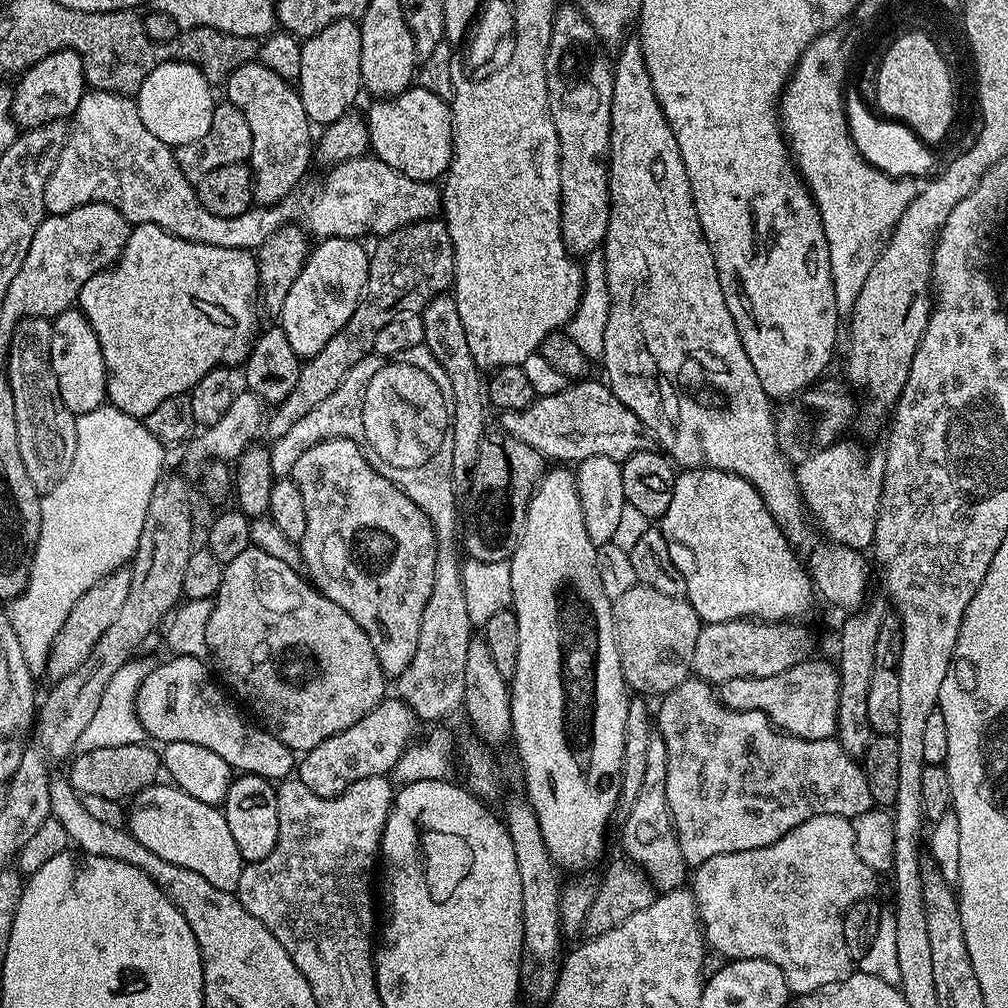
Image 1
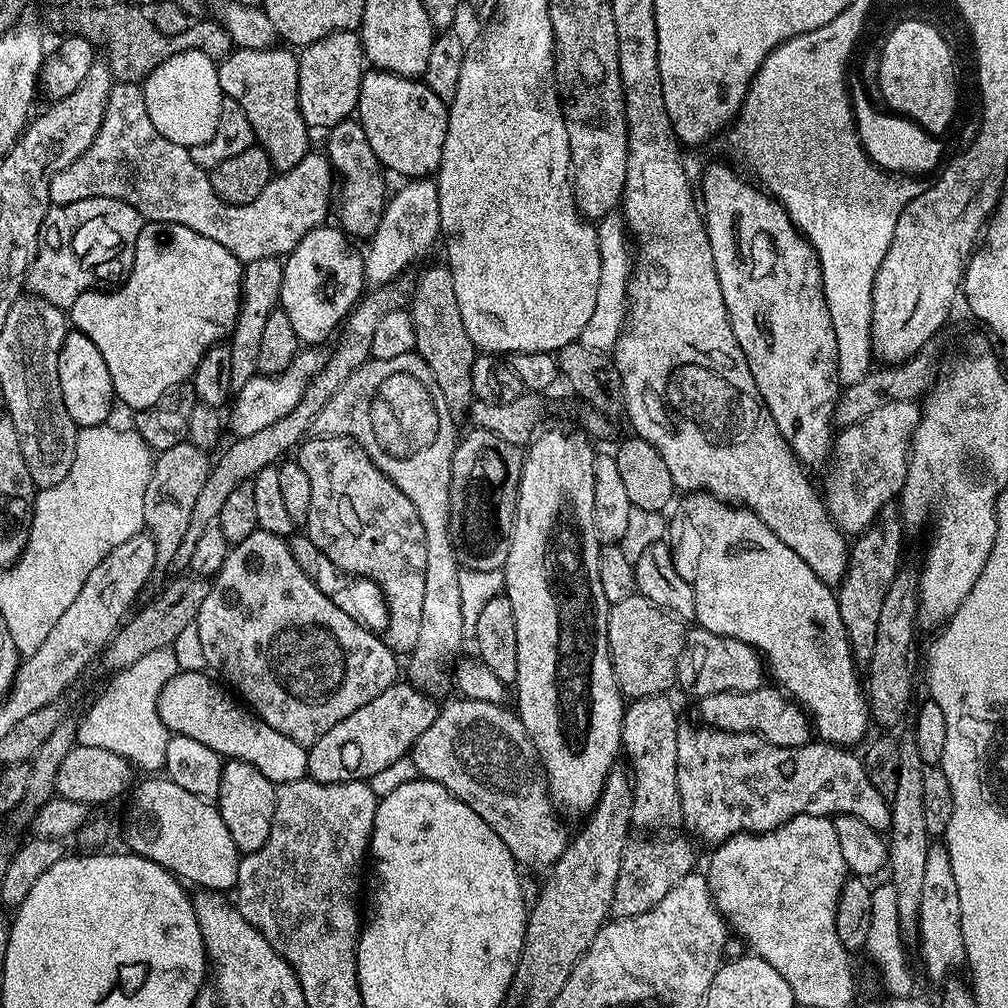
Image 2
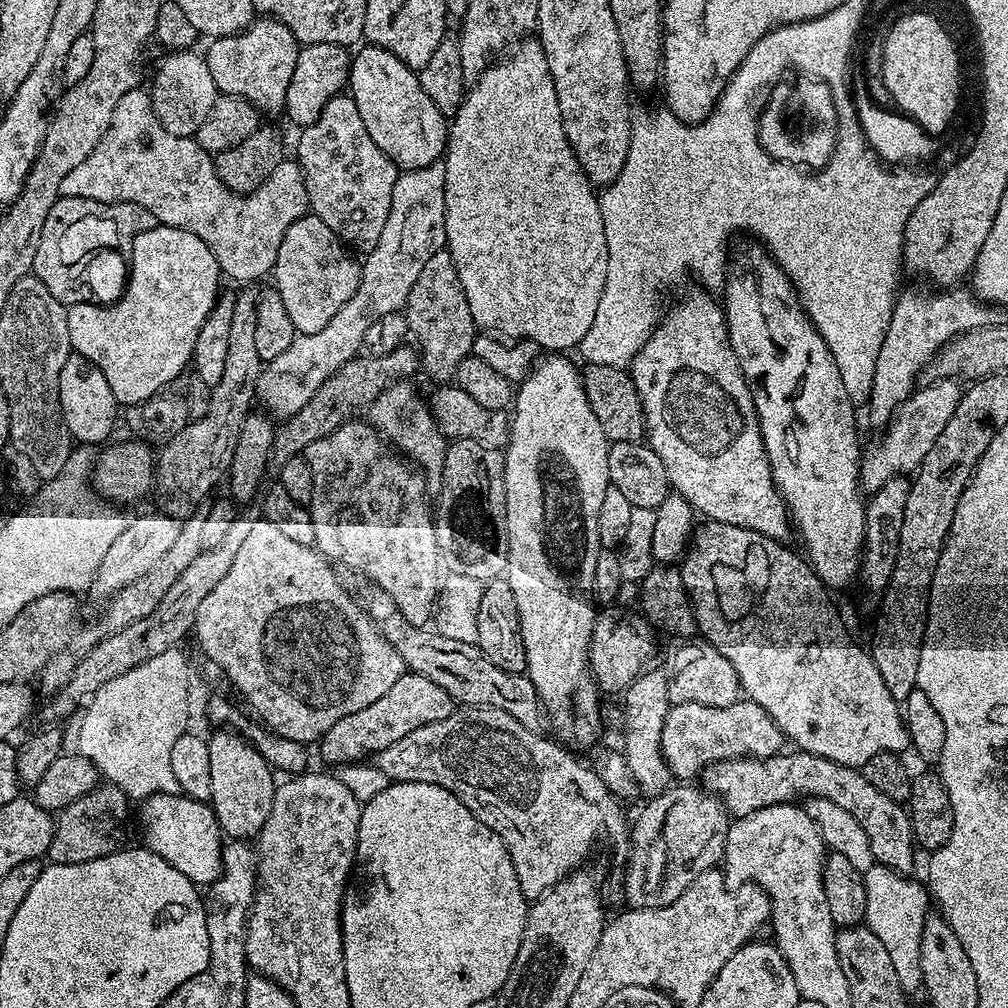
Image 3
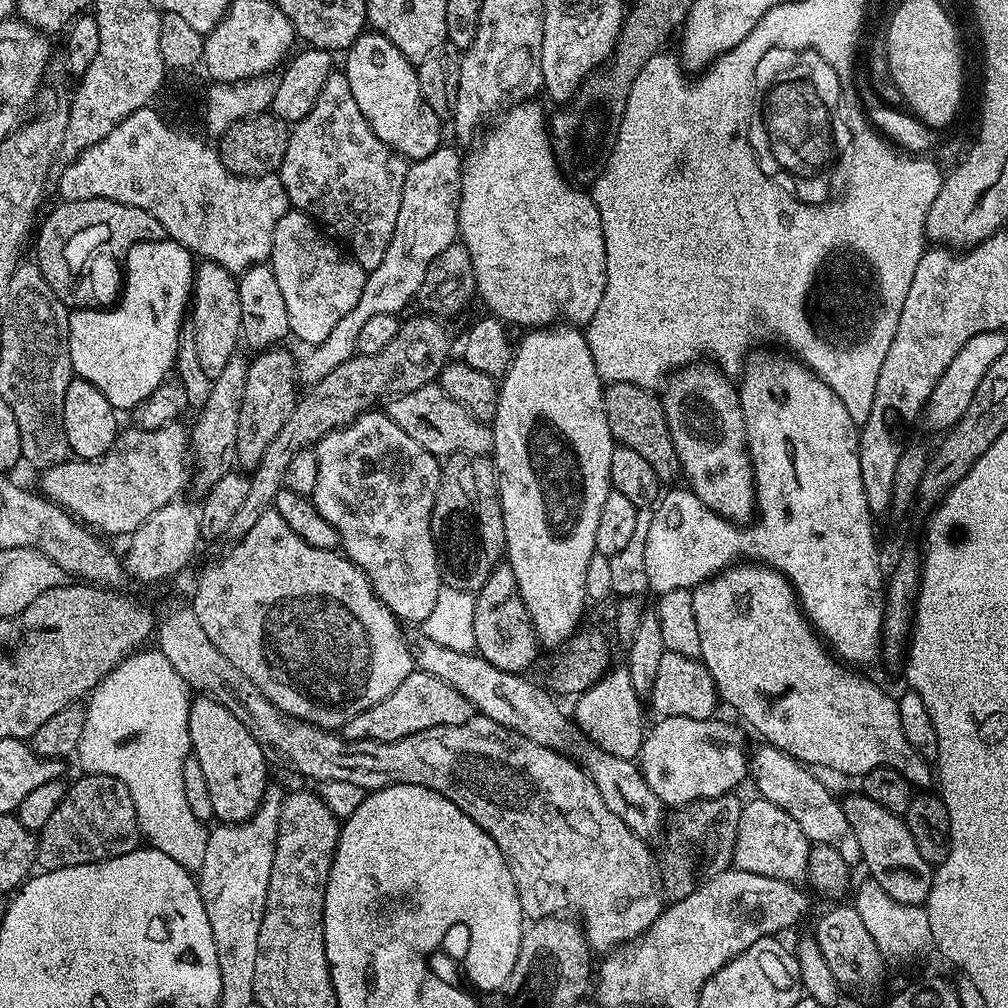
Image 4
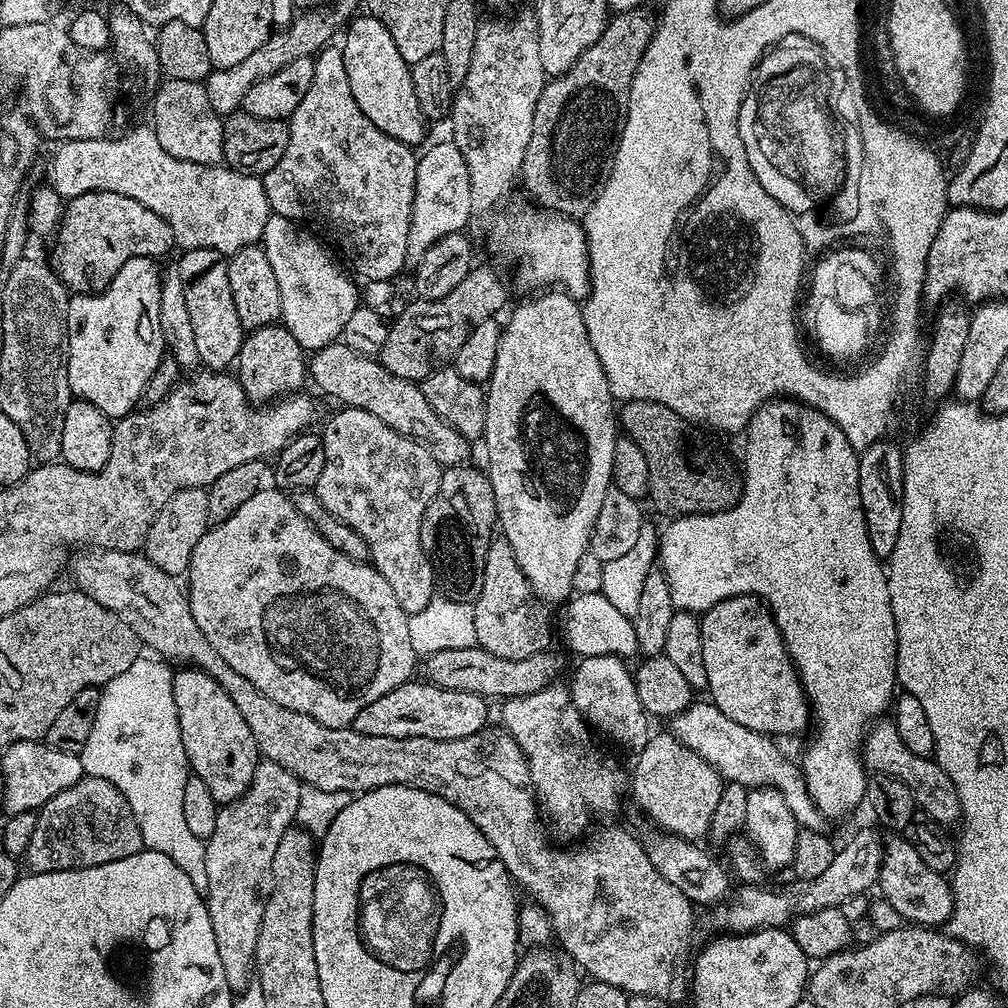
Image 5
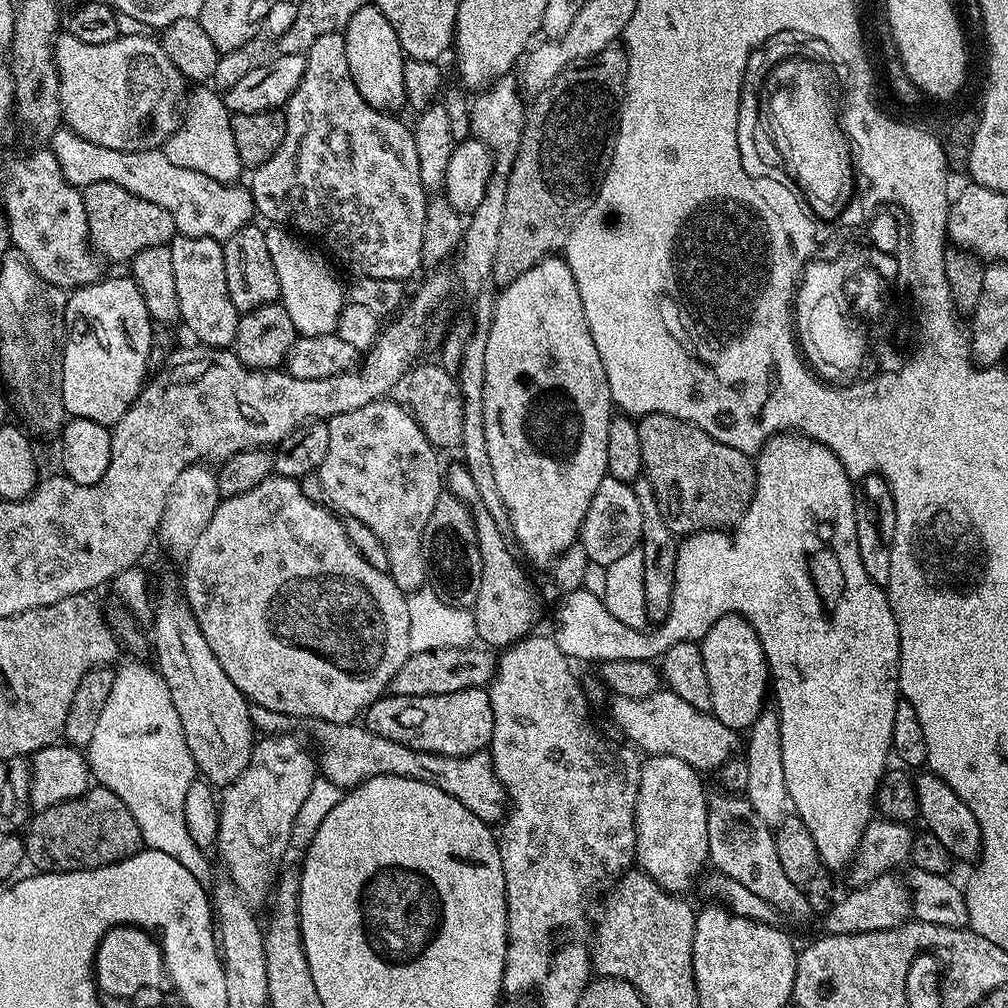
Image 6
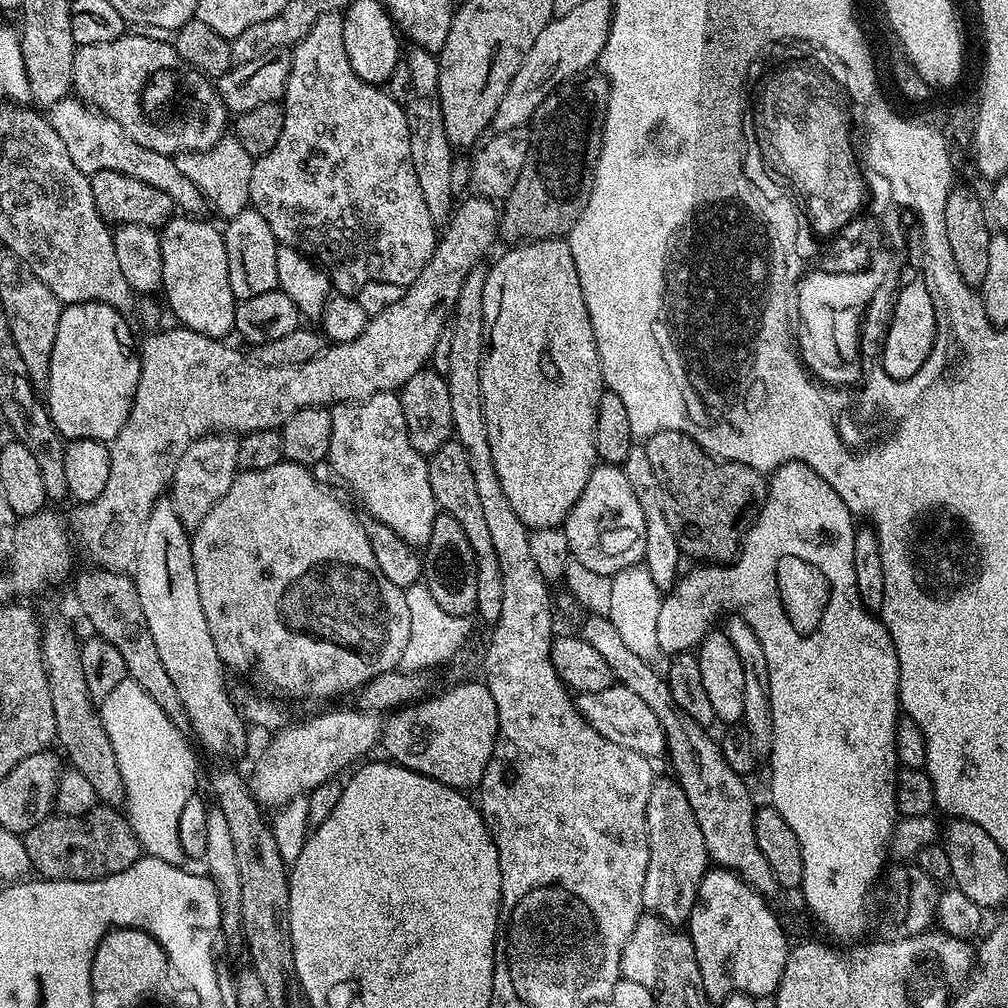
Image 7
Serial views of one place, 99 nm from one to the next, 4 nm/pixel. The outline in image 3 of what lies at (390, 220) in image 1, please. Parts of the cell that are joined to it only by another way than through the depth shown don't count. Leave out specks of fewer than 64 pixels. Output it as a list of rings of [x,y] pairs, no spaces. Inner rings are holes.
[[[137,86],[118,101],[114,106],[114,118],[110,118],[110,126],[106,134],[90,150],[90,154],[66,178],[62,178],[61,196],[70,198],[90,198],[94,202],[107,204],[121,204],[130,202],[140,204],[150,214],[154,214],[157,224],[174,226],[182,230],[190,230],[190,234],[198,234],[206,246],[218,258],[218,266],[225,277],[240,282],[256,282],[259,276],[273,271],[278,258],[278,250],[282,246],[282,238],[298,218],[302,218],[309,211],[308,190],[304,181],[304,171],[295,159],[286,158],[258,186],[258,190],[247,194],[232,192],[218,178],[216,161],[193,137],[176,137],[162,126],[152,108],[152,98],[143,87]]]

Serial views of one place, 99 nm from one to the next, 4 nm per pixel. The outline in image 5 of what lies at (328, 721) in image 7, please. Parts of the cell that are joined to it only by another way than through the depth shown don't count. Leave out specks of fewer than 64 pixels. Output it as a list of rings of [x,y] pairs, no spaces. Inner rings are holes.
[[[261,759],[246,791],[233,804],[220,808],[214,834],[210,834],[204,846],[206,875],[210,882],[206,893],[208,913],[214,926],[218,958],[222,958],[222,970],[226,970],[228,985],[234,994],[243,992],[250,983],[262,914],[266,914],[266,902],[272,893],[274,853],[278,842],[282,842],[288,829],[296,824],[301,787],[300,779],[293,772]]]

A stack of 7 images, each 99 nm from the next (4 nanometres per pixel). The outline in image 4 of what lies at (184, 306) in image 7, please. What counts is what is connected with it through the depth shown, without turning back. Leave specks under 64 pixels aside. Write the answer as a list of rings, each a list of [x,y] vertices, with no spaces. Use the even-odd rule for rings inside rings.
[[[201,259],[195,265],[190,297],[190,330],[194,334],[194,346],[198,346],[198,362],[202,371],[212,380],[222,374],[226,362],[237,355],[241,347],[242,306],[238,302],[238,279],[226,266]]]

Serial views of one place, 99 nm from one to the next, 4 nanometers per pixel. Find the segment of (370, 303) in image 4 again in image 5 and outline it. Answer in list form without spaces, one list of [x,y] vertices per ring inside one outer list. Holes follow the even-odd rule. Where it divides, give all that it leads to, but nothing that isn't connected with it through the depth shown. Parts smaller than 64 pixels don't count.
[[[444,138],[441,144],[430,144],[423,149],[424,153],[419,153],[416,161],[412,221],[408,235],[408,264],[412,266],[419,264],[426,250],[430,250],[430,246],[434,246],[438,238],[446,238],[446,234],[464,232],[472,216],[470,170],[466,166],[462,150],[458,150],[458,146],[448,138]]]

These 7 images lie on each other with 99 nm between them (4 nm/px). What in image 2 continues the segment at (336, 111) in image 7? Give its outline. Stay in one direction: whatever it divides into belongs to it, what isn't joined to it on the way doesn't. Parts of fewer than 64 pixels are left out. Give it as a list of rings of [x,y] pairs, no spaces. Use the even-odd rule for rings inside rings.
[[[349,118],[338,122],[327,129],[328,149],[326,155],[332,164],[332,171],[338,177],[338,199],[334,204],[334,216],[337,216],[339,227],[349,237],[364,236],[371,238],[382,222],[386,192],[384,196],[385,169],[380,167],[370,142],[366,142],[366,130],[362,130],[359,119]]]

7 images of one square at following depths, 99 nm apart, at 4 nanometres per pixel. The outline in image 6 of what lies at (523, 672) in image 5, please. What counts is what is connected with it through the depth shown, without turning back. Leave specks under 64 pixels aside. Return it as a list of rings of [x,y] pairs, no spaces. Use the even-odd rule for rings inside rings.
[[[480,646],[413,652],[402,662],[398,674],[394,674],[390,692],[394,696],[455,696],[471,688],[487,689],[496,675],[496,661],[491,651]]]

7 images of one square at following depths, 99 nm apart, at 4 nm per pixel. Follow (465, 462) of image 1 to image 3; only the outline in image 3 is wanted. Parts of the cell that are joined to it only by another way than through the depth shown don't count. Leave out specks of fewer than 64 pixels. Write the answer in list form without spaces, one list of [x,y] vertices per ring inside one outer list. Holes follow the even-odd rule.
[[[447,250],[434,254],[434,258],[426,262],[422,274],[418,274],[418,282],[414,282],[414,290],[410,290],[410,298],[402,311],[408,320],[411,339],[416,339],[414,344],[418,349],[419,363],[423,371],[428,371],[430,379],[440,380],[436,382],[451,381],[460,363],[472,355],[478,329],[470,314],[470,302],[466,302],[462,282],[458,280],[454,258],[450,258]]]

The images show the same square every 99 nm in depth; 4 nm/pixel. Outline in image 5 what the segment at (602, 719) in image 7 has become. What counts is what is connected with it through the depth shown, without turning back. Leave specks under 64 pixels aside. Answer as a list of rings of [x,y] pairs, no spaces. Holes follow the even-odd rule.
[[[693,702],[686,710],[671,717],[671,735],[681,740],[694,754],[703,758],[711,768],[716,769],[721,780],[741,784],[743,788],[773,788],[782,794],[786,806],[790,806],[790,814],[794,814],[797,825],[801,829],[809,828],[815,832],[824,832],[826,817],[820,813],[814,798],[810,798],[810,790],[804,781],[804,773],[800,771],[795,759],[787,760],[780,753],[780,748],[771,736],[763,736],[760,732],[750,730],[734,722],[734,718],[726,718],[722,710],[711,702],[699,704]]]

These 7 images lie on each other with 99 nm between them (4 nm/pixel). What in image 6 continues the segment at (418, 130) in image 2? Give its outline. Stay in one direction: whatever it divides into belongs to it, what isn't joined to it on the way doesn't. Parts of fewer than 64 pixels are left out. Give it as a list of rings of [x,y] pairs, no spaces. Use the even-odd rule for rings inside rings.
[[[369,2],[354,13],[354,18],[350,18],[342,31],[346,42],[346,66],[350,66],[350,78],[354,78],[358,94],[379,112],[399,113],[399,108],[403,109],[406,104],[406,86],[402,83],[406,57],[398,42],[398,34],[394,34],[394,26],[386,22],[386,14],[382,14],[375,3]]]

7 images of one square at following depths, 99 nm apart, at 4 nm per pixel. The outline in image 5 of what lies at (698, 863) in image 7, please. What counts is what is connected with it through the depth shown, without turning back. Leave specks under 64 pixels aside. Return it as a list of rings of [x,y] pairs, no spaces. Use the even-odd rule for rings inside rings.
[[[652,734],[646,746],[635,757],[636,769],[630,772],[630,796],[636,799],[636,804],[649,816],[651,823],[657,829],[665,832],[672,832],[684,840],[693,842],[699,841],[699,836],[704,836],[708,832],[708,827],[712,824],[712,819],[716,816],[716,811],[721,811],[721,800],[724,794],[725,781],[721,780],[716,769],[711,768],[706,761],[694,750],[687,748],[681,740],[676,739],[671,734],[658,736]]]

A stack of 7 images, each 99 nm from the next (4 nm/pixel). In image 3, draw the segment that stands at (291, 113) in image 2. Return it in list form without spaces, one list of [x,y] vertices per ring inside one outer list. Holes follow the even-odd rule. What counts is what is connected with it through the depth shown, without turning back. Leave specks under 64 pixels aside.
[[[256,18],[250,27],[238,34],[215,37],[209,44],[212,45],[206,51],[206,59],[217,93],[250,100],[261,114],[284,112],[286,90],[290,90],[290,78],[294,78],[294,66],[298,66],[302,45],[286,26],[282,26],[282,22]]]

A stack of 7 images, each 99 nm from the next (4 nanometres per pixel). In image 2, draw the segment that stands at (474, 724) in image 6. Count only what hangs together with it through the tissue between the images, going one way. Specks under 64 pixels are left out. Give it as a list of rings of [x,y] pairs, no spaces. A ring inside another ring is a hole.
[[[405,683],[405,688],[393,686],[382,690],[378,698],[366,702],[366,706],[360,707],[354,714],[350,714],[348,720],[338,722],[334,730],[326,730],[318,742],[308,748],[308,776],[323,784],[341,784],[351,780],[364,780],[374,774],[386,770],[395,760],[405,759],[406,754],[411,753],[412,744],[418,742],[422,734],[434,722],[434,718],[440,713],[441,705],[433,697],[422,694],[415,684]]]

